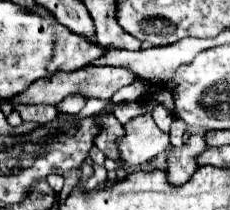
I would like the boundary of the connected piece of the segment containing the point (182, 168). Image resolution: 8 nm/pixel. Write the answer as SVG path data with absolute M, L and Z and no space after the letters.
M196 133L186 137L184 135L184 145L182 147L174 147L170 151L170 155L166 157L166 177L170 179L170 183L174 185L184 185L192 173L196 171L196 161L194 157L202 151L206 151L206 141L204 141L204 133Z

